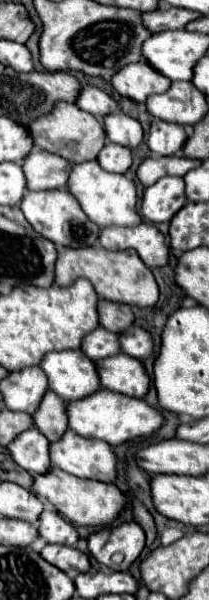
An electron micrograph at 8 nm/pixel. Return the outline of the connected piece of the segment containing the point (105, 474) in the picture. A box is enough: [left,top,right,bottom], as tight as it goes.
[50,430,116,482]

